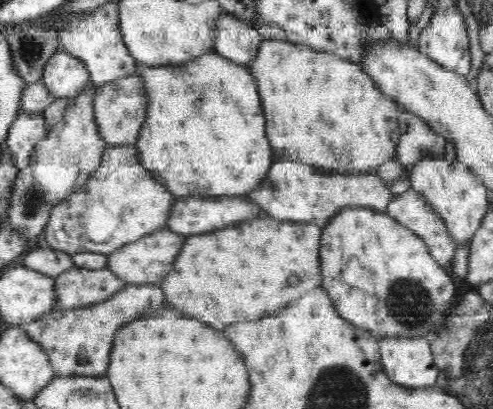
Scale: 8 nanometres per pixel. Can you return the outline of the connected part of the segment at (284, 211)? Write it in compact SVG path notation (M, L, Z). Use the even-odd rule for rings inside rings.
M282 158L271 166L268 178L256 192L248 194L250 200L258 200L258 204L263 206L265 212L270 212L270 216L278 220L296 220L296 222L308 220L325 227L330 218L342 212L342 208L362 207L386 213L389 204L397 197L397 194L392 192L392 183L374 174L326 176L326 174L316 174L314 168L307 164L294 164L292 161L286 162L286 159L280 162L280 160Z

